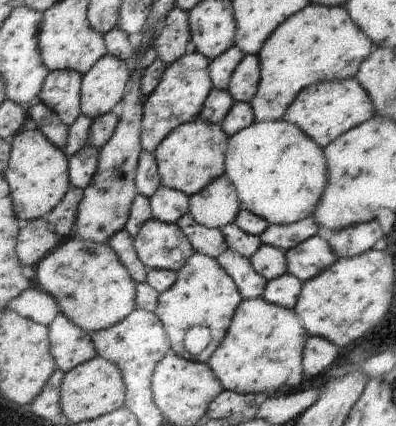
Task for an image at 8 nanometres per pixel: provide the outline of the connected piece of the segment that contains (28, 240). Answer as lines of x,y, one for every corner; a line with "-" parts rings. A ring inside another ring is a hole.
44,218
30,221
26,227
20,229
16,251
21,265
36,267
45,257
57,250
62,239
55,234

